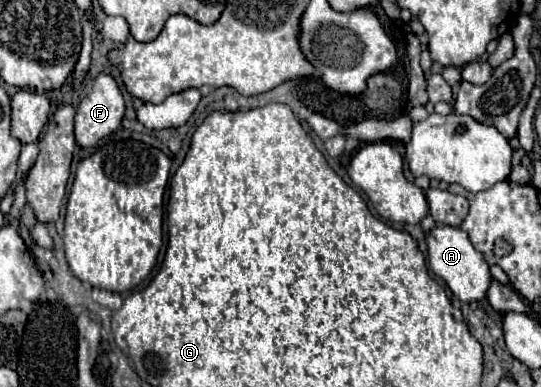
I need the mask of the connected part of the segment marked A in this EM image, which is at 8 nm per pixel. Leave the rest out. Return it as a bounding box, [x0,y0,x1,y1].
[426,225,490,303]

